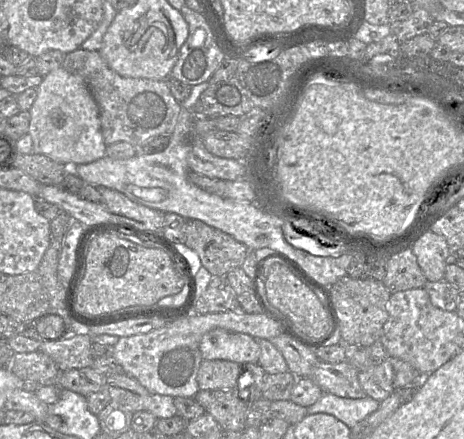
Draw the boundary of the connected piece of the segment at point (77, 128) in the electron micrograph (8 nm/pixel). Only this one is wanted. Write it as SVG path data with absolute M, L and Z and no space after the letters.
M61 66L44 76L36 89L37 97L29 109L28 129L33 153L65 166L90 163L106 155L99 107L82 76L68 72Z

